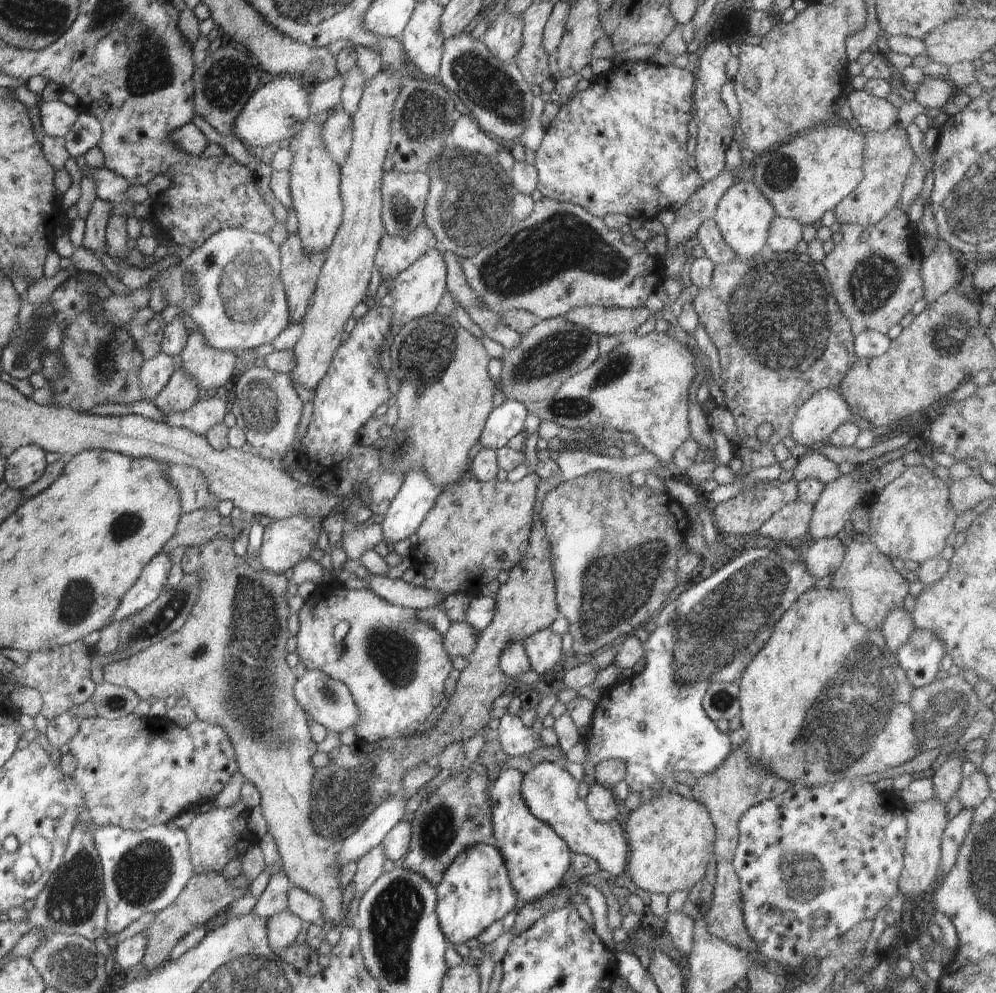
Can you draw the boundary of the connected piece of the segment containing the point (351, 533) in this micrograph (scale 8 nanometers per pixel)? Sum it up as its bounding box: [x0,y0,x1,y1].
[342,523,382,560]

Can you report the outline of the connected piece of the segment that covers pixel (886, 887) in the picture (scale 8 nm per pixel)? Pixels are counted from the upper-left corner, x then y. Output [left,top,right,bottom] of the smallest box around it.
[732,776,908,969]

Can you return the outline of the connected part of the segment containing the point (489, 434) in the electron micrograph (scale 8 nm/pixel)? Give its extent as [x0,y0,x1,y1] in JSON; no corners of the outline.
[480,399,528,450]

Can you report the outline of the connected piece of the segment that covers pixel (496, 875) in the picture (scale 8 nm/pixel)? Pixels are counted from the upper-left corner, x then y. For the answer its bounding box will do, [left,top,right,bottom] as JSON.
[435,843,518,946]

